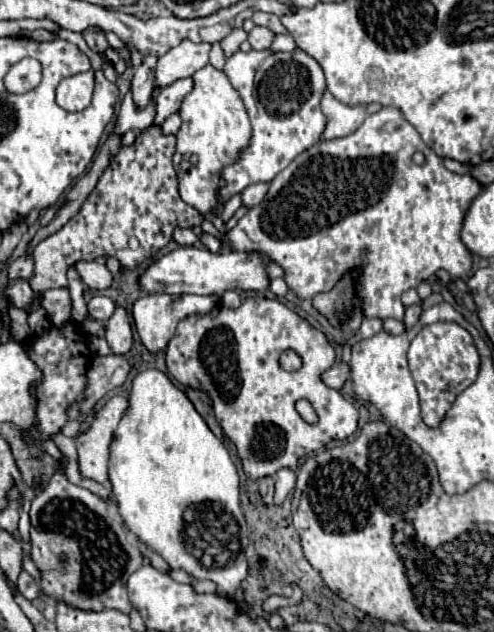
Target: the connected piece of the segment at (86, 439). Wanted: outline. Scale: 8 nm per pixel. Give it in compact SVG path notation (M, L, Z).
M112 396L94 416L92 426L76 436L78 446L78 468L84 478L94 478L98 482L108 480L108 450L114 430L128 410L128 400L124 396Z

